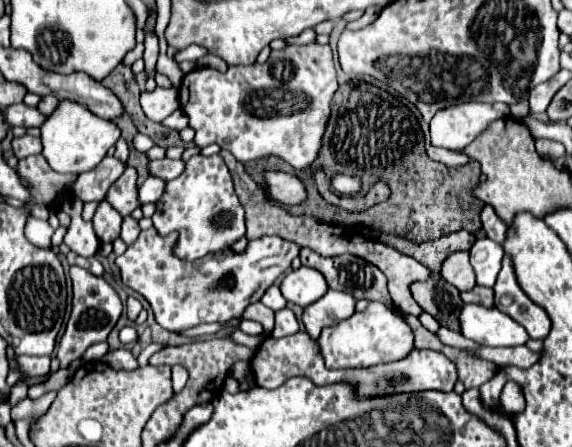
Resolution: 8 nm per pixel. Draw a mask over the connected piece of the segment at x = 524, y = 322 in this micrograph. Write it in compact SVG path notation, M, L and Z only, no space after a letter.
M504 253L502 269L498 273L498 281L494 285L494 305L496 309L510 315L518 321L530 335L530 339L544 339L550 331L550 317L542 307L534 305L534 301L518 287L512 259Z

